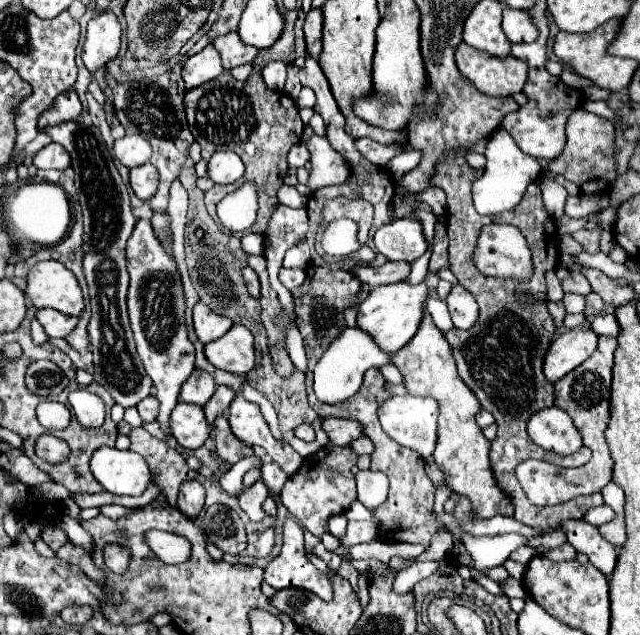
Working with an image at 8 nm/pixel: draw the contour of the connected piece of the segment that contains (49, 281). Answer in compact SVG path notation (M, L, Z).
M56 260L36 262L26 282L26 298L34 308L54 308L68 316L80 316L84 310L78 280Z

